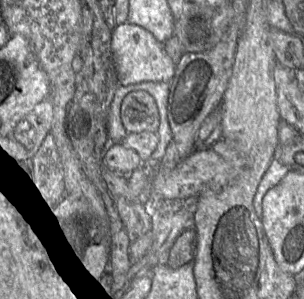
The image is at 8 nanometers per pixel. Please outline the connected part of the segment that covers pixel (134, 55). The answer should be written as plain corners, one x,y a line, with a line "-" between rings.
127,20
118,24
112,33
112,49
120,83
131,85
150,81
170,81
174,77
177,63
167,54
164,42
159,41
146,28

